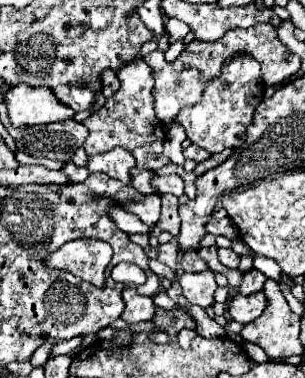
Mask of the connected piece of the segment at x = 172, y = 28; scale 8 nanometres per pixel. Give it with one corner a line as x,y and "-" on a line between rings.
167,18
165,20
165,29
170,35
170,43
176,42
178,39
184,38
190,31
188,25
178,19

